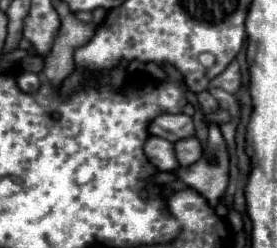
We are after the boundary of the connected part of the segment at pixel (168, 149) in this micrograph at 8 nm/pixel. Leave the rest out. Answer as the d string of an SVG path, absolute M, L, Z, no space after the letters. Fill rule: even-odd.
M149 137L145 143L147 159L161 171L177 171L179 161L175 157L175 145L161 137Z

